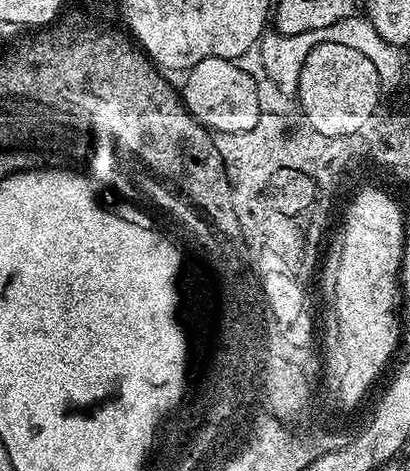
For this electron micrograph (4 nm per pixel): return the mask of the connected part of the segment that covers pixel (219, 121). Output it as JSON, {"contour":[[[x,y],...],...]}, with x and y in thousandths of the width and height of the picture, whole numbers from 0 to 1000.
{"contour":[[[505,123],[456,151],[459,166],[444,180],[449,225],[507,276],[541,280],[610,280],[629,263],[639,227],[634,227],[634,191],[624,174],[563,123]]]}

